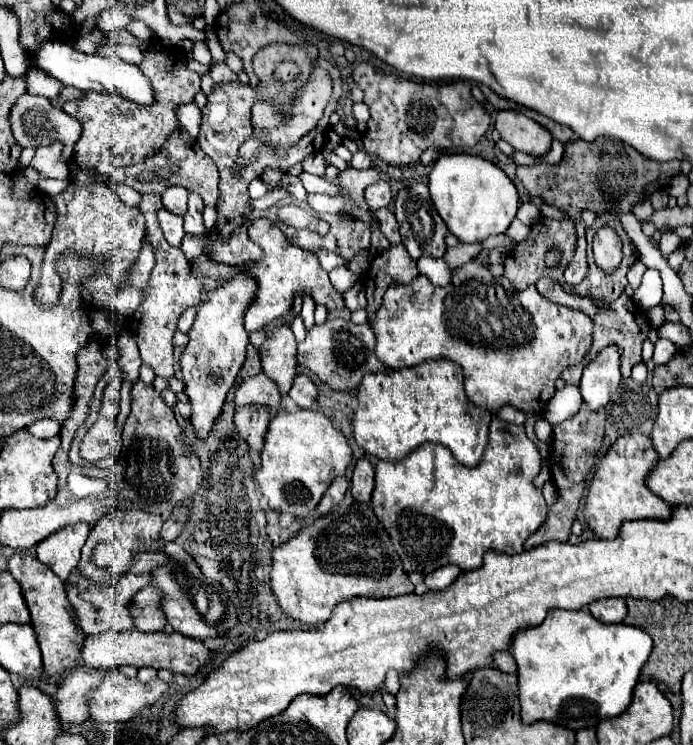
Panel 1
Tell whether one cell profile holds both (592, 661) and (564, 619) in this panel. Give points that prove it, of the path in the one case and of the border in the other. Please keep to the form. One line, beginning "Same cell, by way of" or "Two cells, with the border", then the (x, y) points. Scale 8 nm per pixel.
Same cell, by way of (573, 640)

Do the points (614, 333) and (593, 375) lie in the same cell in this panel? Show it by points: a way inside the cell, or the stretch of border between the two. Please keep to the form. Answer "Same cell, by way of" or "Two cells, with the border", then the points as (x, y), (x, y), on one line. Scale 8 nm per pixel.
Two cells, with the border (592, 360), (604, 348), (607, 348), (609, 345), (615, 345), (615, 347), (617, 347), (617, 349), (619, 350), (622, 380)

